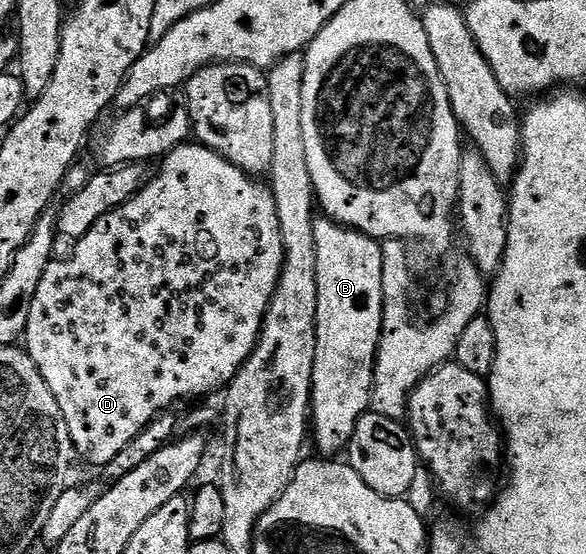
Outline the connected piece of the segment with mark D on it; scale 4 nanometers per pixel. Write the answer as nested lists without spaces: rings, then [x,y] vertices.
[[[196,141],[179,144],[170,155],[160,160],[159,166],[161,168],[154,175],[152,172],[145,186],[140,187],[128,201],[99,217],[89,232],[72,244],[73,252],[66,259],[57,257],[47,265],[43,281],[39,281],[35,301],[31,301],[31,317],[27,317],[25,326],[24,350],[29,352],[31,361],[35,361],[43,381],[47,381],[47,389],[55,393],[59,409],[63,409],[63,421],[67,421],[74,452],[80,458],[82,455],[87,462],[94,463],[97,469],[103,469],[112,459],[119,457],[119,452],[127,449],[127,445],[131,445],[131,441],[147,429],[155,416],[166,414],[180,399],[201,401],[204,395],[228,387],[259,341],[265,314],[283,269],[285,254],[283,233],[279,233],[279,213],[272,190],[264,182],[255,182],[248,171],[239,169],[210,147]]]

